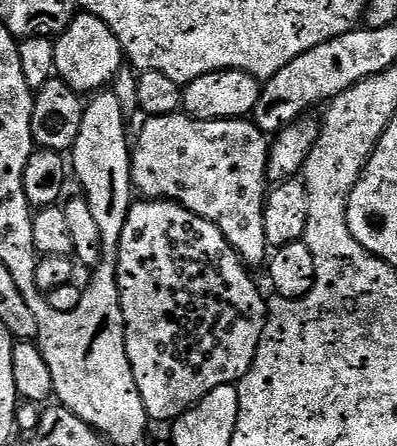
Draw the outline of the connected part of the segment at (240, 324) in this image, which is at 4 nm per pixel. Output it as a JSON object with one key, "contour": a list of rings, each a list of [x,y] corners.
{"contour":[[[137,200],[129,209],[127,224],[123,224],[123,236],[120,244],[117,245],[115,255],[117,264],[117,283],[121,289],[121,307],[123,308],[123,320],[125,321],[125,347],[127,348],[127,360],[131,364],[131,372],[135,376],[135,384],[139,384],[139,396],[143,396],[143,408],[147,408],[150,419],[154,423],[172,423],[181,414],[187,413],[190,409],[201,402],[212,389],[220,385],[231,385],[240,382],[241,377],[249,371],[251,364],[257,355],[259,340],[263,336],[265,319],[267,317],[267,302],[257,291],[253,283],[250,271],[241,260],[236,248],[219,232],[211,220],[203,216],[195,216],[187,208],[183,208],[177,202],[166,202],[164,200]]]}

